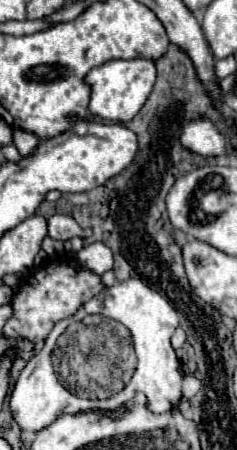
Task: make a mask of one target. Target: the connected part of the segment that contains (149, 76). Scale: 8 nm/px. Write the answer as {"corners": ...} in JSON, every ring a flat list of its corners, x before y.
{"corners":[[134,58,134,60,110,60,98,68,92,68,86,76,86,84,90,86,90,114,102,120,112,122,128,122,138,110,144,106,146,98,152,92,156,80,156,68,152,60]]}

